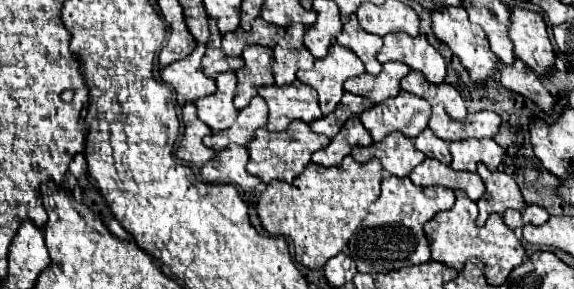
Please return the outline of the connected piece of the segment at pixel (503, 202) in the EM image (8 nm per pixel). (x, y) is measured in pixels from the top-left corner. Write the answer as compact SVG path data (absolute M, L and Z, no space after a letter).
M478 165L478 175L486 185L486 193L478 201L478 219L476 219L478 227L482 227L492 213L504 213L506 209L516 211L526 209L526 201L522 199L522 193L512 175L502 171L492 173L482 165Z

